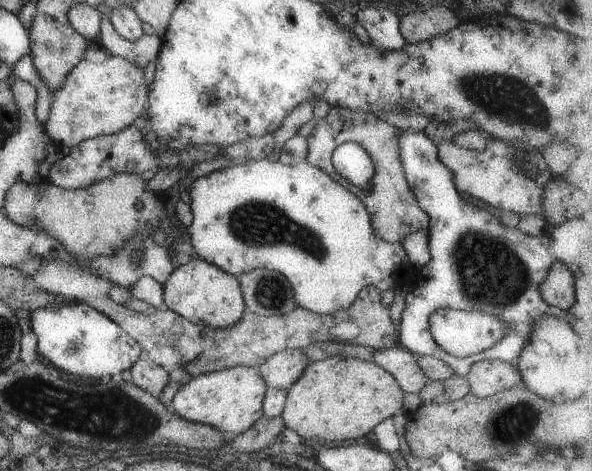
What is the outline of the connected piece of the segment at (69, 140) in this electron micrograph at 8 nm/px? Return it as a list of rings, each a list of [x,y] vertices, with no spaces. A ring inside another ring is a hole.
[[[109,56],[101,63],[82,59],[63,77],[61,87],[50,93],[49,114],[42,125],[45,135],[63,152],[87,139],[117,133],[142,115],[147,89],[142,69],[137,69],[133,63],[121,57]]]

